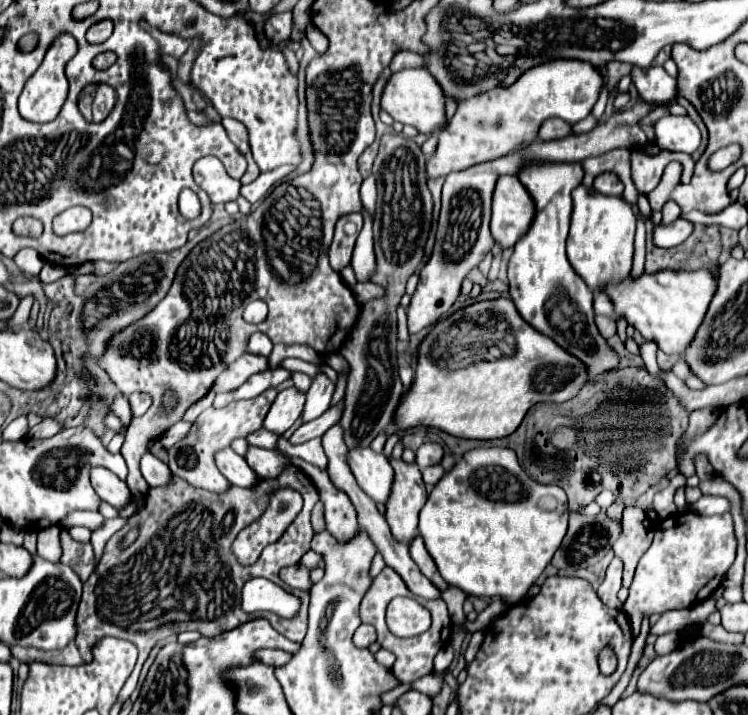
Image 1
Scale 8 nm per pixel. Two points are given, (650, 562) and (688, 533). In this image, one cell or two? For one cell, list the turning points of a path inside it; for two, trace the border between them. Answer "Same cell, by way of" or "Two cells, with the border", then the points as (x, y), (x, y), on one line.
Same cell, by way of (670, 541)

